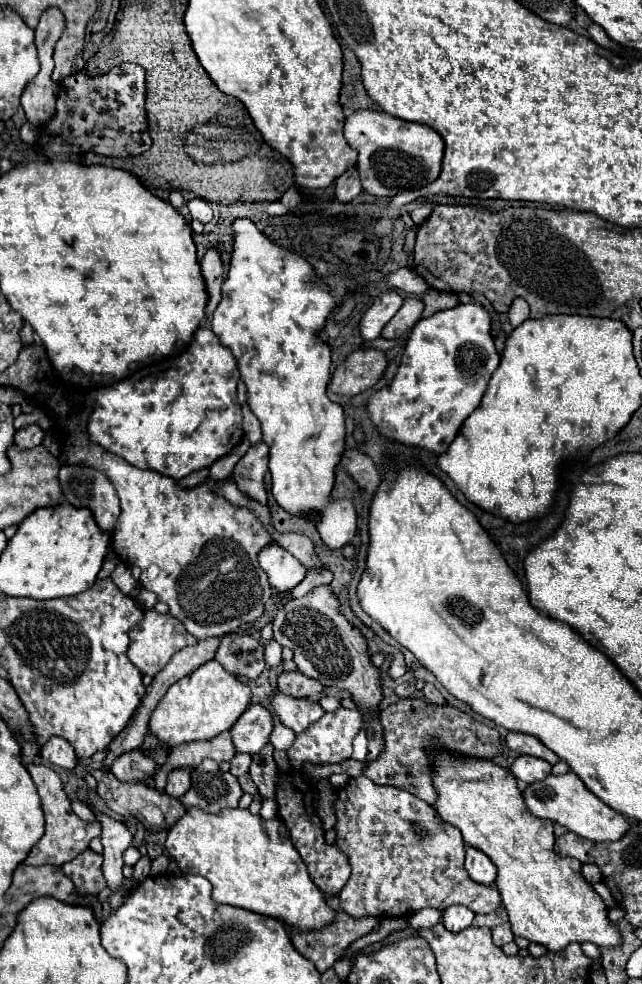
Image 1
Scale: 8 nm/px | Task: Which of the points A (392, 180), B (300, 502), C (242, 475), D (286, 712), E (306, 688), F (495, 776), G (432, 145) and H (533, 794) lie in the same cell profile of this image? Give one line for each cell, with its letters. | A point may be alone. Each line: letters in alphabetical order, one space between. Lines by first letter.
A G
B
C
D
E
F
H

